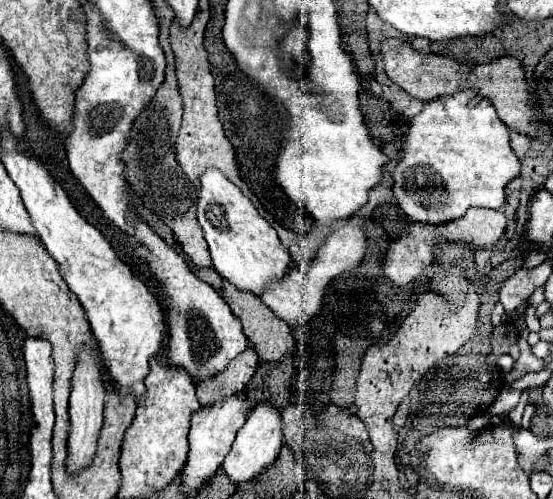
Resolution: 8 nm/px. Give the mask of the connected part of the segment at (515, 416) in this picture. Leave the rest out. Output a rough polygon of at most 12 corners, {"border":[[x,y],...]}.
{"border":[[524,390],[518,405],[508,415],[507,419],[517,427],[521,421],[525,406],[529,400],[527,390]]}

